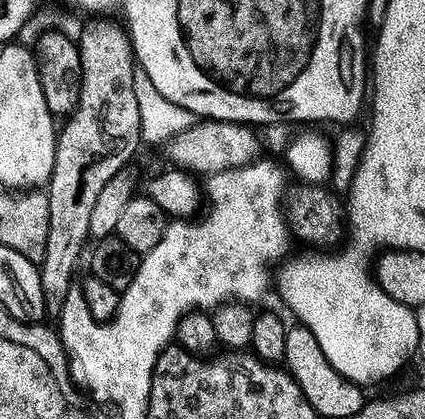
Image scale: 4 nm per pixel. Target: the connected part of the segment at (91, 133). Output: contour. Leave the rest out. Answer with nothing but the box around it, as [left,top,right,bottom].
[40,18,143,318]

